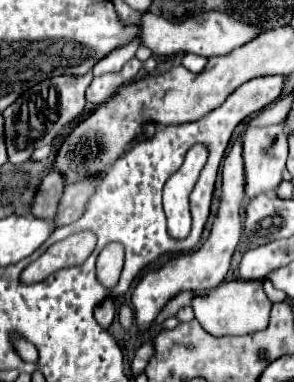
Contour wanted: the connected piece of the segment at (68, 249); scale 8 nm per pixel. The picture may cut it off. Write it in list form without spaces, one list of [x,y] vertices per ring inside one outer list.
[[[79,232],[71,238],[65,238],[53,246],[47,248],[45,254],[41,254],[35,262],[31,262],[19,276],[23,284],[41,282],[53,272],[61,268],[69,268],[75,264],[81,264],[95,248],[95,236],[91,232]]]

